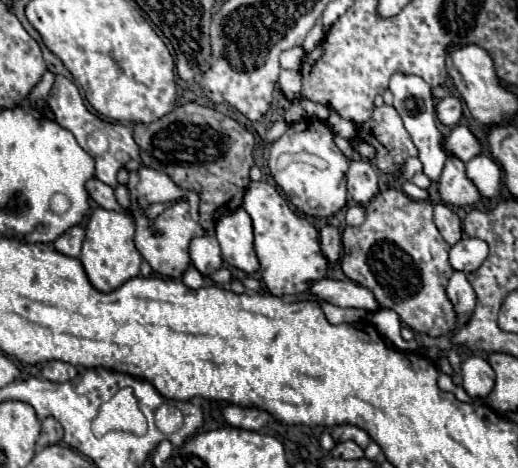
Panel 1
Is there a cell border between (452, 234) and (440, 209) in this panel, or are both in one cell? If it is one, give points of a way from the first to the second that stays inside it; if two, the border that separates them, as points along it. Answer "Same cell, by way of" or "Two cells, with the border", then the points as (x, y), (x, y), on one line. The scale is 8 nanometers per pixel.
Same cell, by way of (445, 222)

